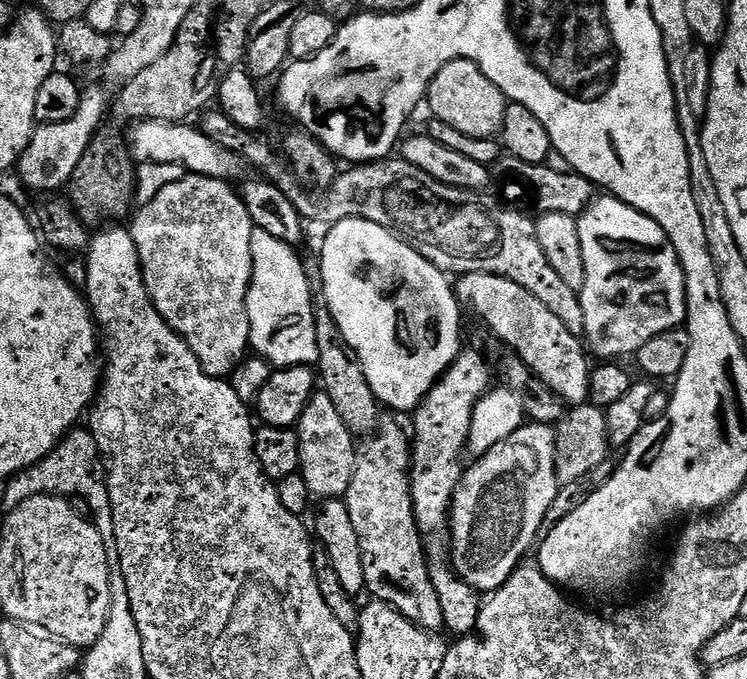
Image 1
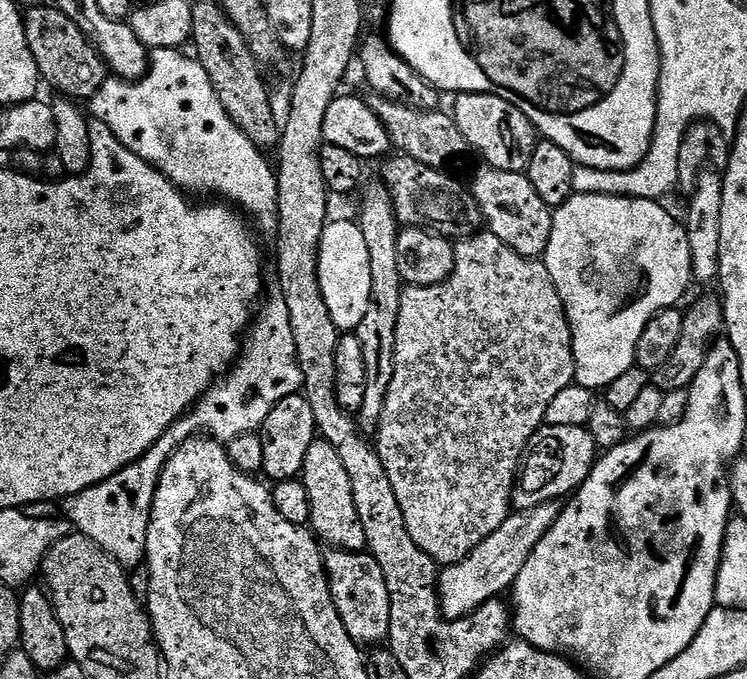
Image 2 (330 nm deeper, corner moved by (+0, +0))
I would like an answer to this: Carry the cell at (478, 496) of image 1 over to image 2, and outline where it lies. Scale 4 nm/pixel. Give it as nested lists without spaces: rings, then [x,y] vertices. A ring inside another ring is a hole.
[[[548,424],[535,432],[521,463],[516,487],[512,490],[512,508],[525,512],[543,504],[568,498],[583,484],[598,459],[598,447],[587,427]]]

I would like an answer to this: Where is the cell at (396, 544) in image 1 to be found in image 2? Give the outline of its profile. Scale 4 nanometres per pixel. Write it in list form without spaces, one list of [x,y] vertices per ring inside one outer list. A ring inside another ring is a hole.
[[[369,183],[368,193],[360,204],[358,223],[362,230],[362,238],[366,238],[366,251],[370,254],[370,303],[366,310],[366,318],[354,330],[358,342],[362,342],[362,354],[366,357],[366,398],[362,398],[362,410],[358,413],[358,423],[361,429],[372,430],[377,427],[382,418],[382,406],[386,402],[386,394],[390,390],[390,382],[394,378],[394,354],[396,353],[396,331],[398,330],[398,306],[406,287],[402,274],[398,274],[398,238],[402,225],[392,209],[392,195],[388,192],[388,185]]]

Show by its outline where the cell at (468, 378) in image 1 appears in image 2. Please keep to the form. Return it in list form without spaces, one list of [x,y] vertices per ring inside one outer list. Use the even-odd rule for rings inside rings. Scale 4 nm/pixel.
[[[481,230],[467,240],[455,245],[456,261],[454,270],[446,282],[426,286],[425,288],[405,287],[398,306],[398,330],[396,331],[396,353],[394,354],[394,378],[390,382],[390,390],[386,394],[386,402],[382,406],[382,418],[374,432],[376,452],[382,458],[382,466],[386,466],[386,474],[390,478],[390,486],[394,486],[394,498],[398,498],[398,506],[402,506],[402,518],[406,518],[406,530],[410,530],[410,538],[437,565],[447,566],[466,558],[477,546],[506,518],[512,508],[512,490],[516,487],[521,463],[528,451],[528,444],[535,432],[540,431],[546,421],[546,410],[562,390],[566,390],[574,382],[576,363],[572,353],[572,331],[568,325],[568,315],[564,313],[562,298],[539,259],[518,254],[506,242],[499,240],[494,233]]]

